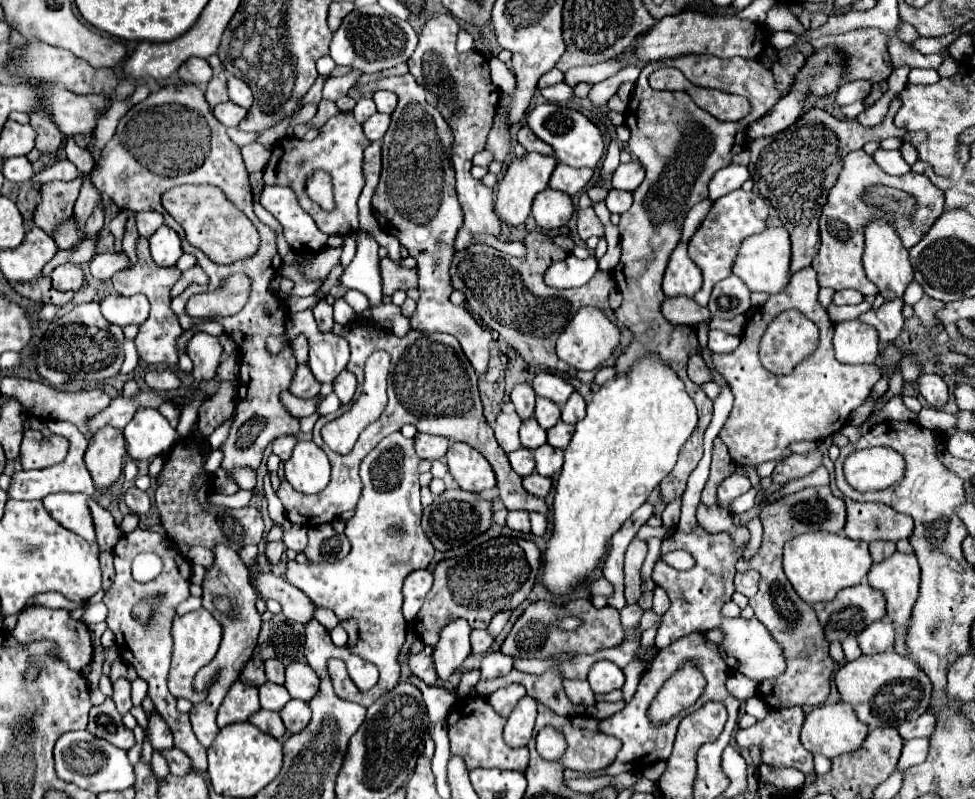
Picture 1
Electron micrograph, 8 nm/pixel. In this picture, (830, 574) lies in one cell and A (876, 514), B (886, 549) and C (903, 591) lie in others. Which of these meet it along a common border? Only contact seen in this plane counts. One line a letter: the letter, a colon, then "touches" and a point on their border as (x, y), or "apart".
A: touches (854, 539)
B: touches (870, 553)
C: touches (868, 571)

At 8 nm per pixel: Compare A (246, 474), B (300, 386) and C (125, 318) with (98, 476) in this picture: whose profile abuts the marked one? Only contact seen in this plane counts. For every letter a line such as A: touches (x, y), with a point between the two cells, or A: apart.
A: apart
B: apart
C: apart

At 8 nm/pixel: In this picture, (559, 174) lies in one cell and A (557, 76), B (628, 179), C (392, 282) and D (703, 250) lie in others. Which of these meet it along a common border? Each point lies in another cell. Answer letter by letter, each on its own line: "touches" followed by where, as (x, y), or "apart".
A: apart
B: apart
C: apart
D: apart

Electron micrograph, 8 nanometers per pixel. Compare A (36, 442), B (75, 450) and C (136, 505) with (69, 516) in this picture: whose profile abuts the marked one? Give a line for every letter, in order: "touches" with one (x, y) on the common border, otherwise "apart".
A: apart
B: touches (65, 491)
C: apart

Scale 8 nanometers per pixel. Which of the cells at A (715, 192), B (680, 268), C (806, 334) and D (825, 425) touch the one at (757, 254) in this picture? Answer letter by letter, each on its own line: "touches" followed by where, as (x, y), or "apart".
A: apart
B: apart
C: apart
D: touches (783, 288)

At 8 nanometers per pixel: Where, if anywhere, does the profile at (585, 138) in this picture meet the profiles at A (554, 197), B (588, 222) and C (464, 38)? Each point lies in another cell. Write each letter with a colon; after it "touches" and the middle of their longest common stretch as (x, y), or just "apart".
A: apart
B: apart
C: apart

